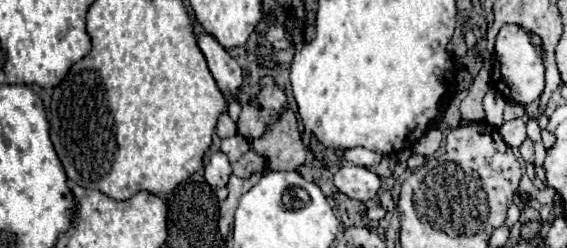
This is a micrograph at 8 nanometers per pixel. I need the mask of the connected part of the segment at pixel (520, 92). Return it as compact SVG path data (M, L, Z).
M504 25L498 33L496 51L494 51L492 83L496 85L496 89L502 91L506 99L526 105L542 95L544 71L546 71L546 67L544 67L544 59L540 55L540 47L532 43L530 33L526 29L520 29L518 25Z

